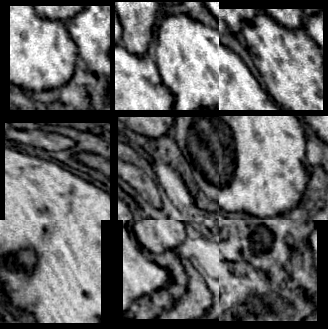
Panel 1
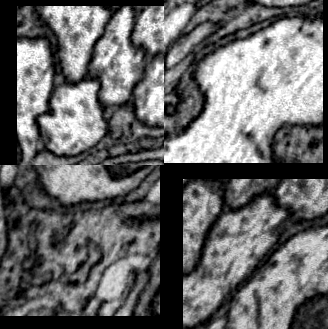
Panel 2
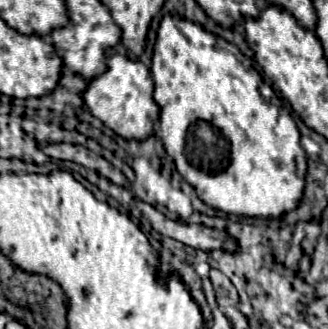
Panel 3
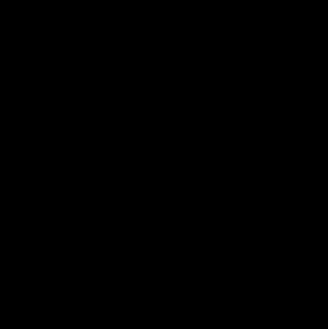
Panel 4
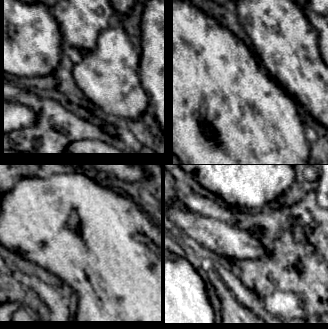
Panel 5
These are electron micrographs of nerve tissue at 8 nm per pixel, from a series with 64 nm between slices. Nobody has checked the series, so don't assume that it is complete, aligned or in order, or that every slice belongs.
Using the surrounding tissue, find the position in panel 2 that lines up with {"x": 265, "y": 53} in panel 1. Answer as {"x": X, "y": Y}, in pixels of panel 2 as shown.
{"x": 258, "y": 239}

